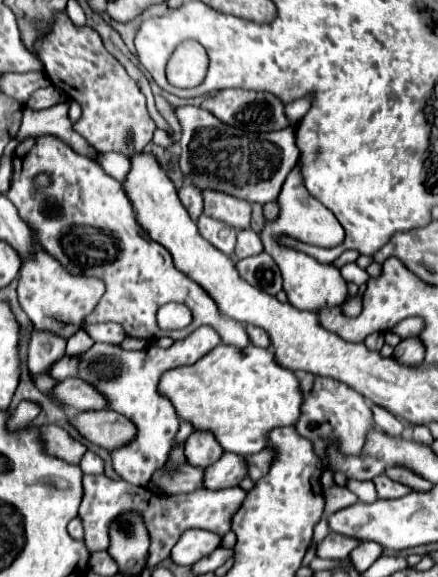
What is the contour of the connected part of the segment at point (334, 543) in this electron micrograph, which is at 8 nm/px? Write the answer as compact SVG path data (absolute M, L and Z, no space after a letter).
M331 533L331 537L325 537L325 541L317 545L317 557L347 559L355 545L359 545L359 541L351 541L351 537L339 537L339 533Z

